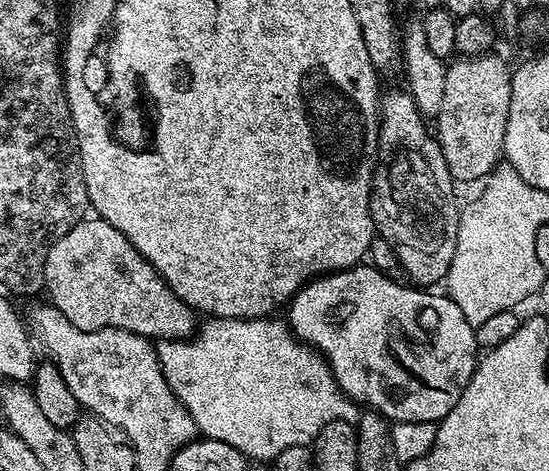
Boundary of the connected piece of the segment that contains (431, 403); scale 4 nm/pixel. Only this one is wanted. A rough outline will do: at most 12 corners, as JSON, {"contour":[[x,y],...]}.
{"contour":[[368,263],[287,324],[390,422],[439,423],[477,370],[448,295]]}

